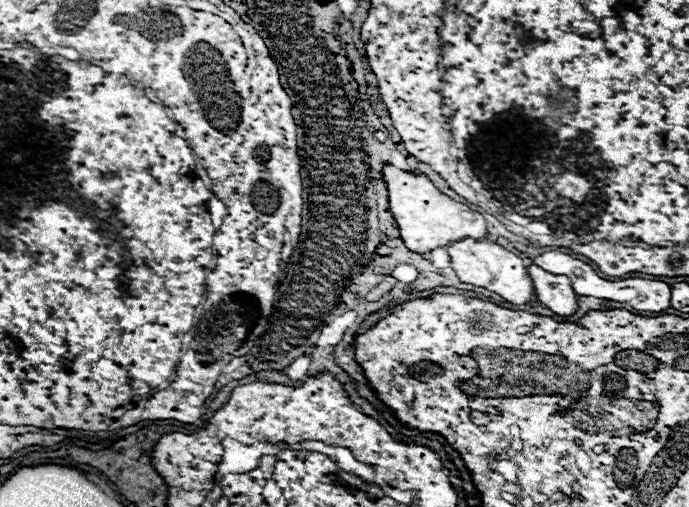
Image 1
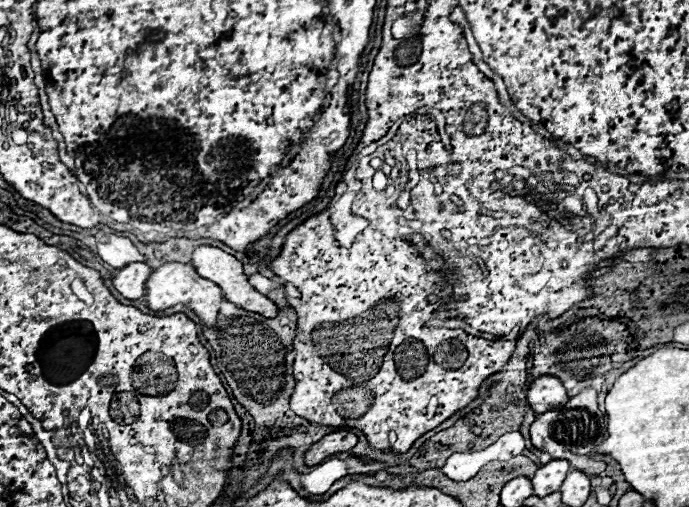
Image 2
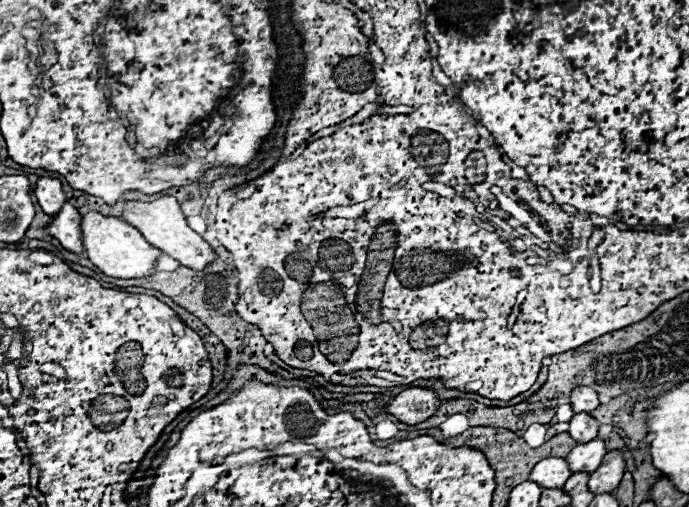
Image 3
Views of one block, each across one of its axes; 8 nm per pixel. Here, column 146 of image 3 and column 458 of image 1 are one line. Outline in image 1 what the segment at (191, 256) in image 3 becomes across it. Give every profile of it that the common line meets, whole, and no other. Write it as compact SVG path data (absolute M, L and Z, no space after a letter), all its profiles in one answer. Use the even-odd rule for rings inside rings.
M384 166L384 182L388 186L388 198L390 198L390 212L396 218L396 224L400 228L400 236L408 250L426 254L434 248L444 248L452 242L474 238L484 240L486 238L486 222L480 212L470 210L466 204L454 202L450 196L442 194L426 176L404 172L394 166Z

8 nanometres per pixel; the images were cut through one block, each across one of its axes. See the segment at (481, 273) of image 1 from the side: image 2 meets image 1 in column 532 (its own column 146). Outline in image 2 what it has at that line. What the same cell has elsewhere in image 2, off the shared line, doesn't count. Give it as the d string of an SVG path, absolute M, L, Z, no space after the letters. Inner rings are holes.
M168 262L168 264L160 266L158 270L154 270L154 274L148 278L146 302L152 310L166 310L166 308L172 308L176 304L184 304L186 308L194 310L208 328L214 328L214 322L218 322L222 300L224 300L224 296L222 296L220 286L198 276L192 264Z

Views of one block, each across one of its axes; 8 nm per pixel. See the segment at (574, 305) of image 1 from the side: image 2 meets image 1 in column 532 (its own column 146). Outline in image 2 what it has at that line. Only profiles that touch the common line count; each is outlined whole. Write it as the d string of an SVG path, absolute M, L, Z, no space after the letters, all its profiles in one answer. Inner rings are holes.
M132 262L118 272L118 276L114 278L114 286L124 298L140 300L146 294L146 282L150 274L152 274L152 268L148 264Z

